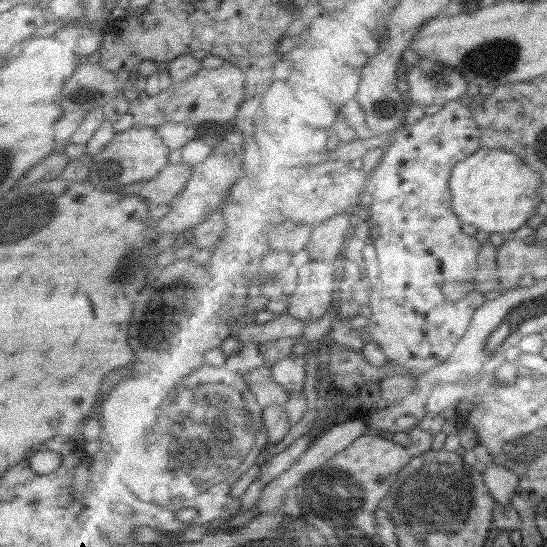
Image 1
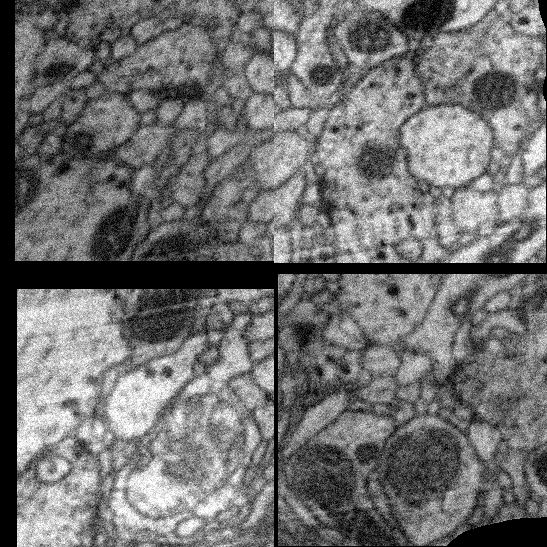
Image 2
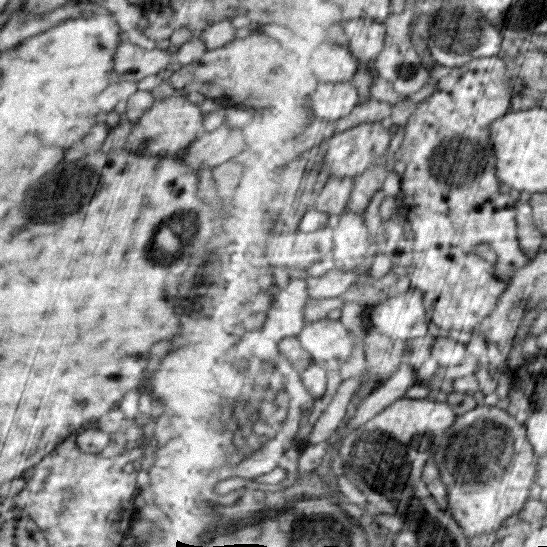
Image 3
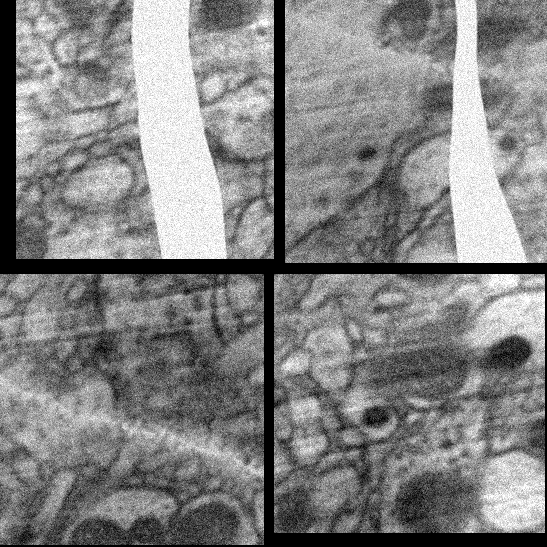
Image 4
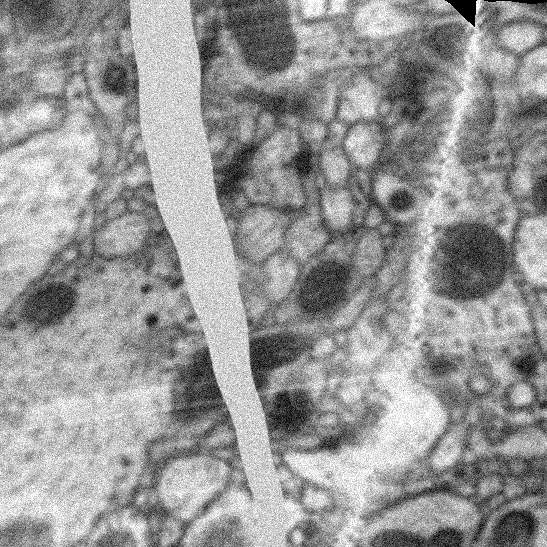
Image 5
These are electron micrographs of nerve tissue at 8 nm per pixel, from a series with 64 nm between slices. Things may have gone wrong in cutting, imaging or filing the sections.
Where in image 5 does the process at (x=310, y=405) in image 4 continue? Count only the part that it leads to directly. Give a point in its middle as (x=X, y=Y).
(x=336, y=166)

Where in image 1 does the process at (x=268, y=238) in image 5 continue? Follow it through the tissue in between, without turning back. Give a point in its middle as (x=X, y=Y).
(x=164, y=189)

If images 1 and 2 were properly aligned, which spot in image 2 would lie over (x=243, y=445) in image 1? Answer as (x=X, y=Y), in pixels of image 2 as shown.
(x=237, y=450)

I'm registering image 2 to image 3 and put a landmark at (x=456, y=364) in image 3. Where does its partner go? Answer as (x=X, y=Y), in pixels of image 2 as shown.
(x=394, y=374)

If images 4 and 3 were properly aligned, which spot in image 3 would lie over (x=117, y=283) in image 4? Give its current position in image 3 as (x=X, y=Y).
(x=424, y=200)

